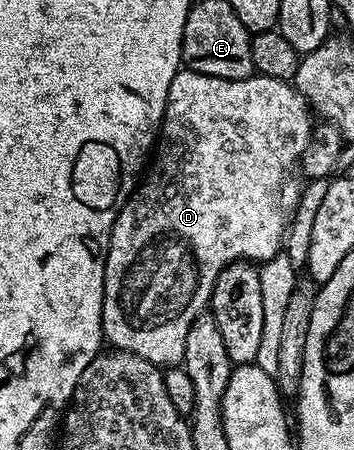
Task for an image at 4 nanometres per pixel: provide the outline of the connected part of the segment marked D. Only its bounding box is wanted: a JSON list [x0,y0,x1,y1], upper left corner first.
[102,68,314,368]

